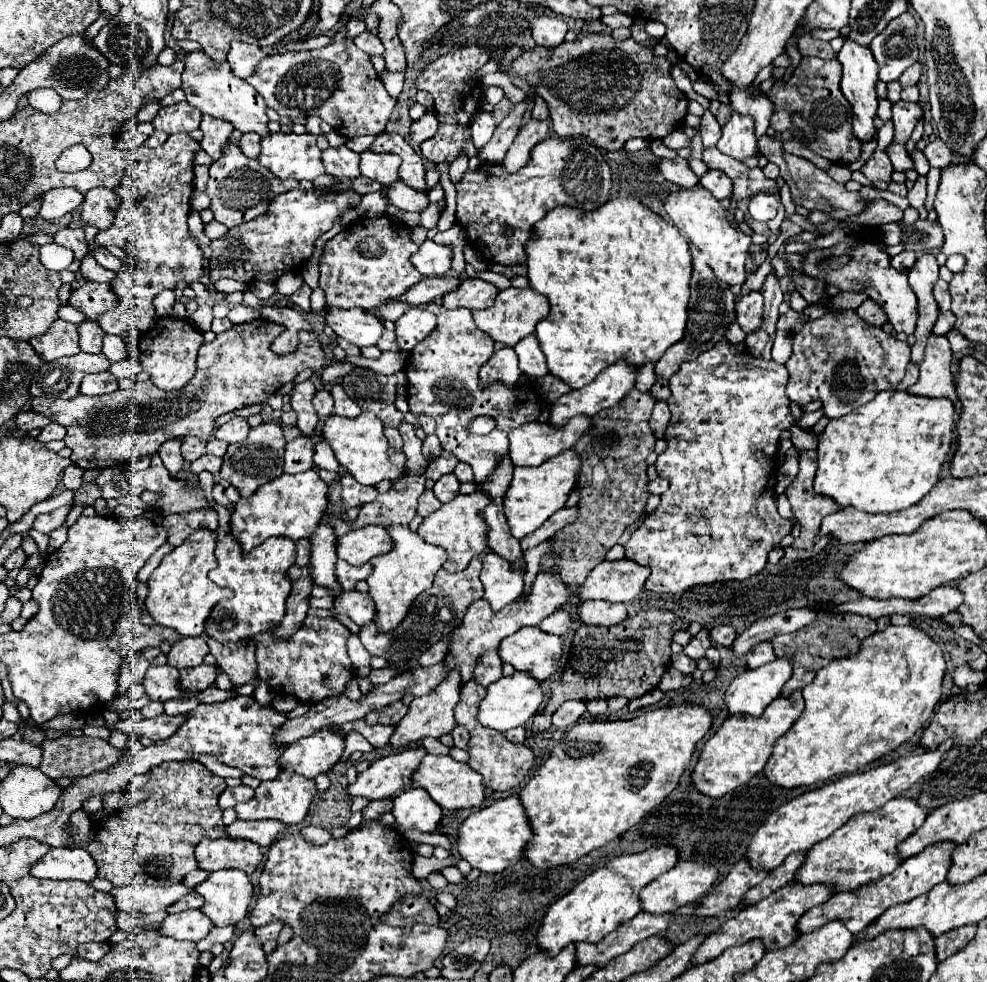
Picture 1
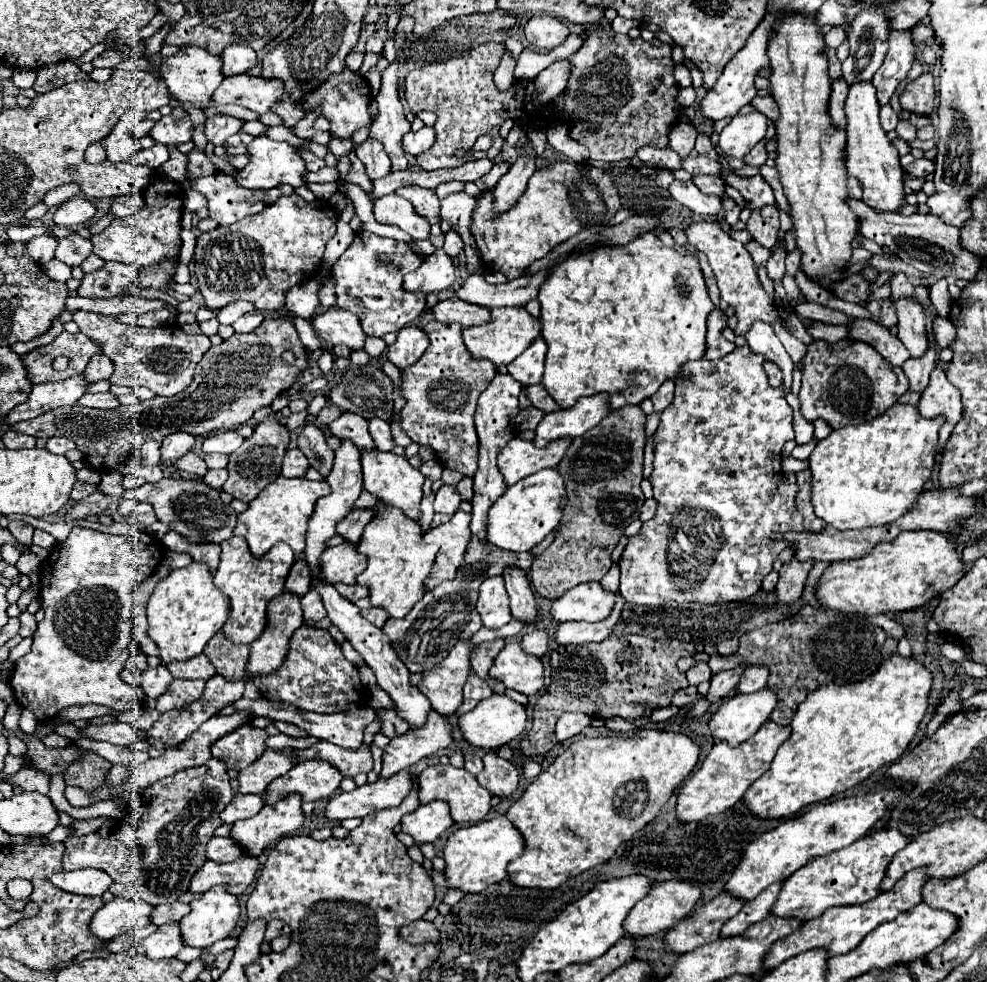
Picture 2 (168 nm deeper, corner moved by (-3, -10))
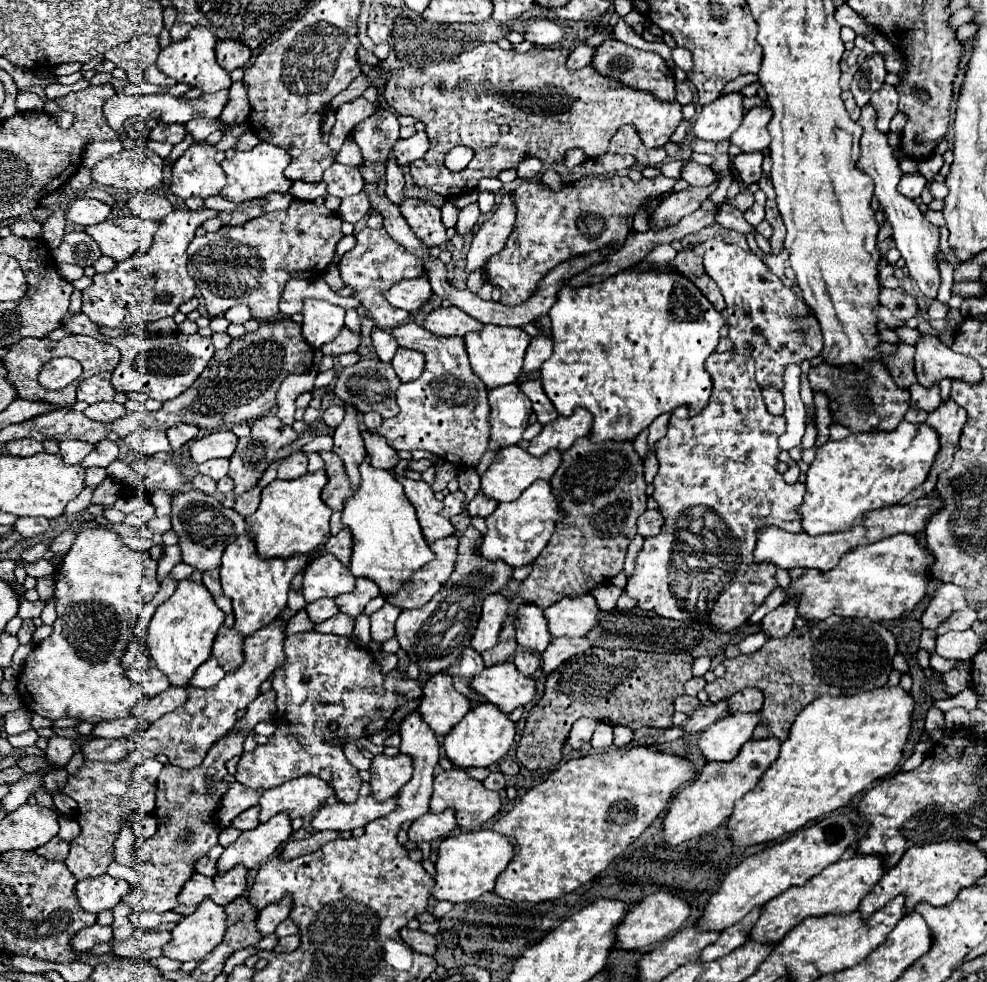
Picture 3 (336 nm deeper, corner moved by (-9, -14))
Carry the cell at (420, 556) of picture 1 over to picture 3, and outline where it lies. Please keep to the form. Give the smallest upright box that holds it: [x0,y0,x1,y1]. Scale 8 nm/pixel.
[342,458,434,596]

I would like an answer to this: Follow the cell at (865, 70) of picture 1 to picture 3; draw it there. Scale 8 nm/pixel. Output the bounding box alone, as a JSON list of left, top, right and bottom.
[858,104,940,298]

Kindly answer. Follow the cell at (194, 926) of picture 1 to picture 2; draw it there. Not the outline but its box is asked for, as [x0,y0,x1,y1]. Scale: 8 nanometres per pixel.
[134,922,182,958]

